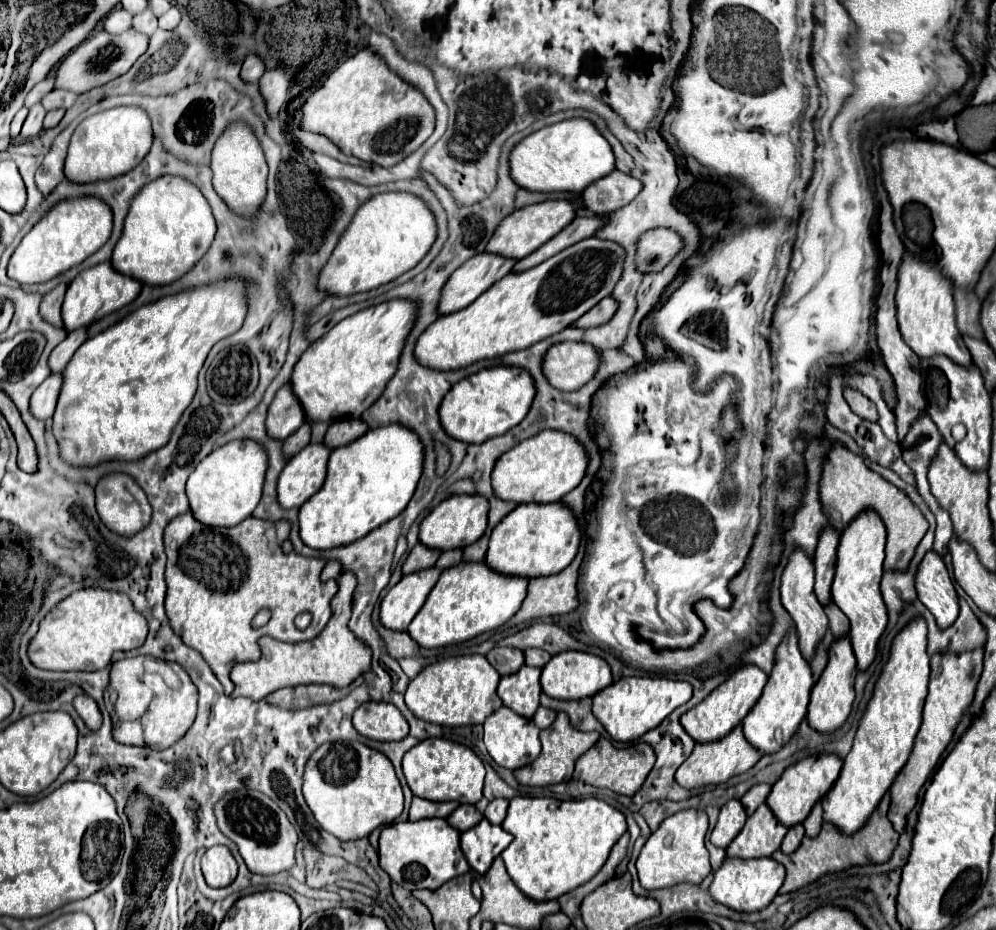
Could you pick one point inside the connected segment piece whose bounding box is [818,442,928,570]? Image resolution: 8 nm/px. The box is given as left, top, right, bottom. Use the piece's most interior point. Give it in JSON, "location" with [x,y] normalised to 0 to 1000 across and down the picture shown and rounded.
{"location":[851,523]}

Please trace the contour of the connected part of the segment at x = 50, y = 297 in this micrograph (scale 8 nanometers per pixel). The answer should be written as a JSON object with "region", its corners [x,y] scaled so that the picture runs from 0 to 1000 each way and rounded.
{"region":[[[58,305],[52,314],[48,314],[42,320],[40,327],[40,340],[50,346],[52,351],[62,351],[62,340],[60,340],[60,329],[64,323],[64,314],[66,314],[66,305]]]}

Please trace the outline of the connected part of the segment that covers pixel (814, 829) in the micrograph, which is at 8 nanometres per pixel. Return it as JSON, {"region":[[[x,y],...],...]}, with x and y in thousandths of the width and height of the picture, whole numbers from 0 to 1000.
{"region":[[[823,862],[813,871],[813,875],[805,884],[805,888],[809,890],[809,899],[819,899],[821,897],[823,888],[825,888],[825,867],[823,867]]]}

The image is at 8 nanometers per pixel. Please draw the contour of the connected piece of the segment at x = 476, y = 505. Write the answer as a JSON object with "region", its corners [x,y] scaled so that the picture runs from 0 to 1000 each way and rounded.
{"region":[[[452,533],[446,540],[442,540],[422,563],[422,585],[434,589],[434,591],[456,591],[456,589],[466,589],[478,583],[488,570],[488,540],[484,535],[476,533]]]}

